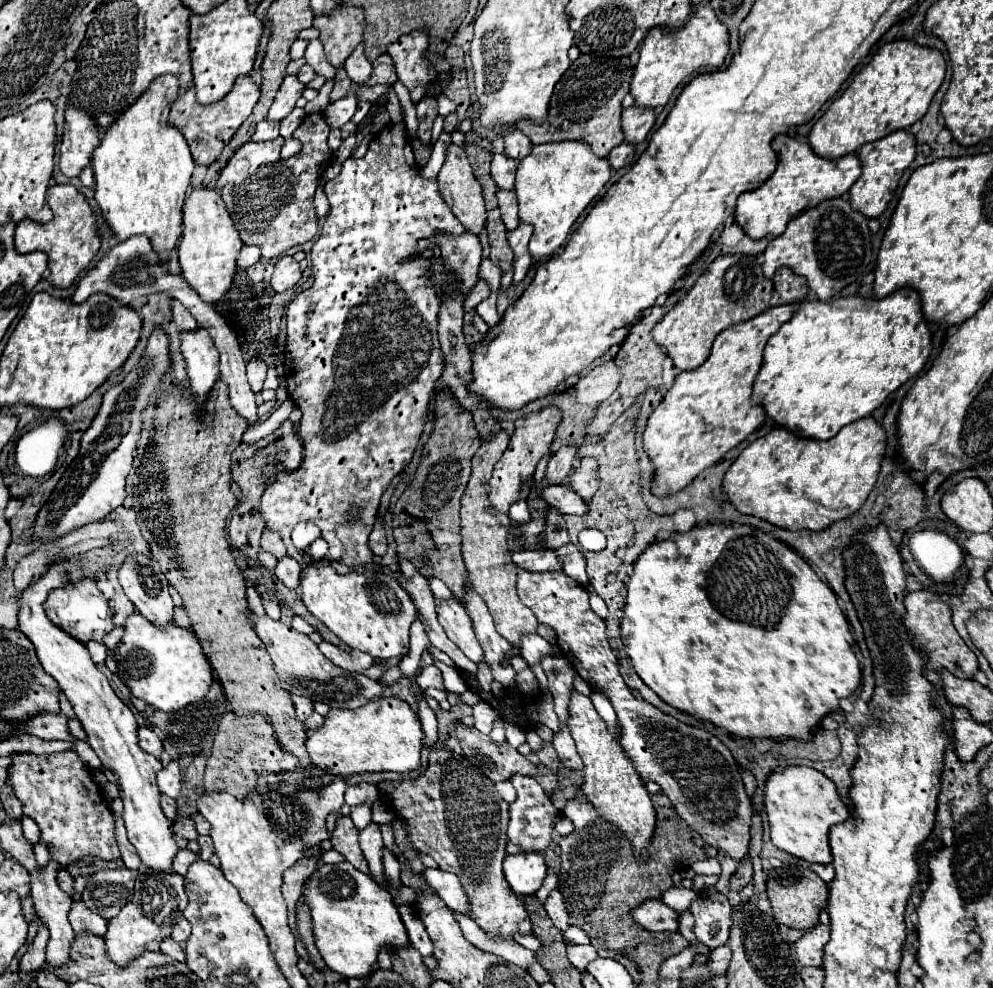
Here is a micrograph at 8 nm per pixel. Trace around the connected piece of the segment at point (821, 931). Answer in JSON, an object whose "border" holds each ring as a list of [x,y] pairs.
{"border":[[[816,924],[816,928],[808,930],[798,942],[796,942],[796,954],[798,962],[802,966],[822,966],[824,962],[824,946],[830,938],[830,930],[826,924]]]}

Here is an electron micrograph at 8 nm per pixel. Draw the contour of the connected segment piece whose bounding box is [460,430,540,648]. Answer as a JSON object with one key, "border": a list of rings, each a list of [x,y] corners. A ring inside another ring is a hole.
{"border":[[[500,430],[496,438],[482,442],[482,446],[472,458],[472,476],[462,496],[462,508],[460,508],[460,536],[462,536],[462,556],[468,570],[470,586],[486,602],[498,634],[506,638],[514,648],[520,648],[520,638],[524,634],[536,634],[540,622],[534,616],[534,612],[528,606],[524,606],[516,596],[516,564],[512,562],[512,552],[508,550],[506,544],[506,534],[512,522],[508,516],[498,516],[488,502],[488,480],[502,452],[508,448],[508,440],[510,440],[508,434]]]}

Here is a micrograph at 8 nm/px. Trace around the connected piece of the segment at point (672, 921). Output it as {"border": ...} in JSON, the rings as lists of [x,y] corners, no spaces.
{"border":[[[644,900],[640,906],[630,908],[630,916],[646,930],[678,930],[678,916],[674,916],[674,912],[670,912],[660,900]]]}

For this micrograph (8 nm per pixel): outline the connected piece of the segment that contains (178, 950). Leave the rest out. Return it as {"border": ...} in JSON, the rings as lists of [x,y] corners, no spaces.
{"border":[[[166,938],[166,940],[160,944],[160,950],[162,950],[164,954],[172,956],[172,958],[174,958],[174,960],[178,960],[178,962],[186,962],[186,956],[184,956],[182,946],[180,946],[178,942],[174,942],[172,938]]]}

